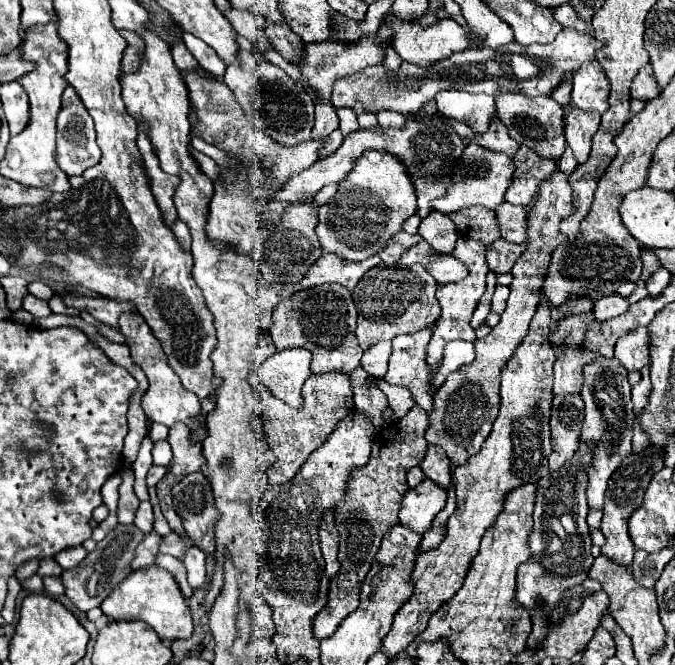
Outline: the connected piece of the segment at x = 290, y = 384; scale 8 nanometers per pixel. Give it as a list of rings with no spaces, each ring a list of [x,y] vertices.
[[[291,348],[269,356],[259,366],[259,380],[267,390],[289,404],[291,408],[301,408],[301,386],[311,376],[311,354],[309,350]]]

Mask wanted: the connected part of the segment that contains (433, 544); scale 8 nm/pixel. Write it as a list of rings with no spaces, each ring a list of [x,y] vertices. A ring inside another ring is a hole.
[[[451,484],[451,488],[449,488],[449,494],[447,494],[447,506],[445,506],[445,510],[435,518],[435,522],[433,522],[433,530],[429,530],[429,532],[425,532],[423,534],[423,538],[421,538],[421,546],[419,546],[419,552],[427,552],[427,550],[431,550],[431,548],[437,548],[439,544],[441,544],[441,540],[443,540],[443,534],[445,534],[445,522],[447,522],[447,518],[451,516],[451,510],[455,508],[455,492],[453,492],[453,484]]]

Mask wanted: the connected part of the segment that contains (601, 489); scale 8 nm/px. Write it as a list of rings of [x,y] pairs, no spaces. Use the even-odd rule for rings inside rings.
[[[599,356],[595,362],[583,368],[585,384],[581,390],[581,398],[585,402],[585,420],[581,438],[595,442],[595,458],[593,468],[588,469],[587,500],[591,508],[603,508],[603,496],[607,491],[607,482],[613,470],[619,468],[623,456],[631,452],[631,436],[633,436],[633,402],[631,402],[631,384],[627,382],[627,370],[617,362],[617,358]]]

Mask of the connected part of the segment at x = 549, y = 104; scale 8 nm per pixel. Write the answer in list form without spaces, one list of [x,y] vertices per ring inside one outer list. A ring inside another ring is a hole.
[[[505,92],[495,98],[495,106],[497,106],[497,116],[509,128],[509,134],[515,142],[529,146],[541,158],[549,158],[549,160],[561,158],[563,148],[567,144],[563,134],[563,116],[561,116],[561,106],[551,96],[529,98],[525,94]]]

